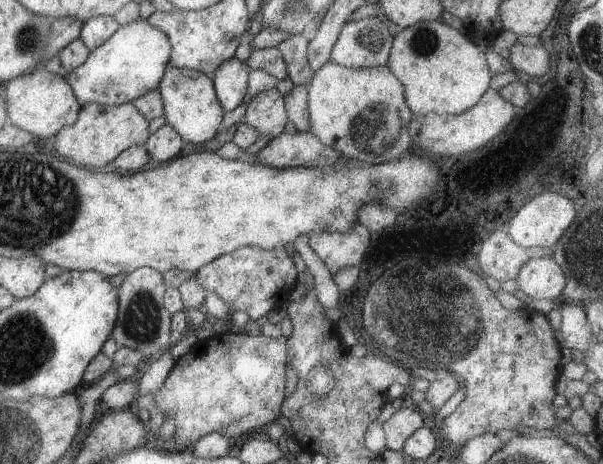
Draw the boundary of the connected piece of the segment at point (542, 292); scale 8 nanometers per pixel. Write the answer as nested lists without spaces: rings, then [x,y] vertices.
[[[552,257],[530,258],[519,268],[515,282],[519,293],[528,300],[558,301],[565,286],[565,277]]]

